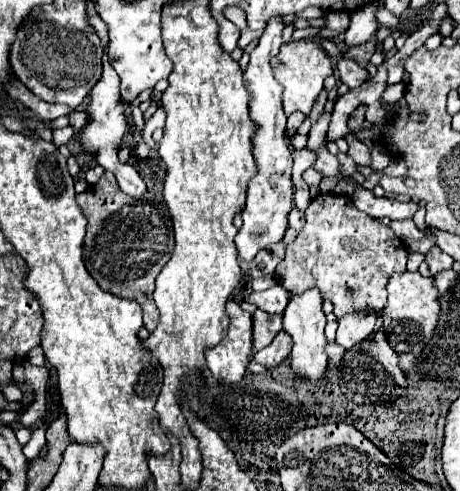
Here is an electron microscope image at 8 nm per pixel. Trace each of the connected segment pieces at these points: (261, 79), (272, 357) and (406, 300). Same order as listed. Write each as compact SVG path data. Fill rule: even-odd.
M278 17L270 19L258 47L250 53L250 63L244 73L246 89L252 93L250 101L250 117L254 123L260 125L260 131L254 137L254 159L258 165L258 175L250 179L246 209L242 211L244 225L236 235L236 249L244 263L250 263L258 251L266 249L266 245L282 241L286 227L288 227L288 213L294 207L294 183L290 177L292 171L292 157L288 147L284 145L284 129L286 129L286 115L282 111L282 85L276 83L270 67L270 59L278 53L282 45L282 29Z
M280 331L266 349L262 349L262 351L258 351L258 353L254 355L254 361L262 363L262 365L266 365L266 367L276 367L282 359L288 357L290 349L292 349L292 345L290 345L290 335L288 335L286 331Z
M418 271L416 273L396 273L388 281L388 305L382 311L382 321L384 321L384 333L392 345L392 349L402 355L402 353L412 353L420 355L426 347L426 343L432 339L434 329L438 325L438 315L440 315L440 303L438 303L438 289L434 287L432 277L422 277Z

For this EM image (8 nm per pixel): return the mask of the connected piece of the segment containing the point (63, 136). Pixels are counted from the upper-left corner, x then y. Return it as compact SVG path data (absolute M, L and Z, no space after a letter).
M64 127L64 129L54 129L54 145L60 147L64 143L68 143L74 137L74 129L72 127Z

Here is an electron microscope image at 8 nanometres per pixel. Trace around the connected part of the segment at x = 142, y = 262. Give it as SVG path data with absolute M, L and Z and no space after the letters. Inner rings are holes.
M104 173L96 185L90 185L88 191L76 195L76 201L88 219L86 225L86 237L84 237L84 263L88 273L96 279L96 283L122 299L136 299L140 301L144 309L144 325L152 331L158 325L158 311L156 305L152 303L152 291L154 291L154 281L164 263L170 259L172 249L174 249L174 233L172 233L172 221L168 207L162 199L162 181L150 181L148 183L148 193L142 199L134 199L126 193L116 183L116 177L112 173Z

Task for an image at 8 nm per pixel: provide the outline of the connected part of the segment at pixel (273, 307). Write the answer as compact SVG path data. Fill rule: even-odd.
M274 285L266 291L250 293L248 301L254 303L258 309L262 309L266 313L284 313L286 301L290 301L290 295L282 285Z

